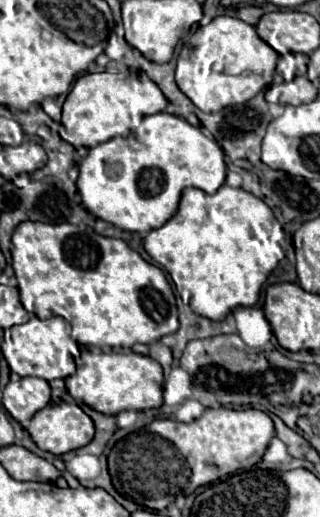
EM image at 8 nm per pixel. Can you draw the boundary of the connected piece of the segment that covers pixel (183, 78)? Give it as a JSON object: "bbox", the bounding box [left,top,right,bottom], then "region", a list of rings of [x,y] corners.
{"bbox":[176,16,278,112],"region":[[[218,16],[210,24],[200,26],[190,40],[182,46],[178,64],[176,64],[176,84],[178,88],[202,110],[202,112],[220,112],[226,106],[236,106],[242,102],[248,102],[252,96],[256,96],[260,90],[264,90],[274,76],[278,54],[276,50],[268,48],[264,40],[256,34],[256,28],[242,22],[240,18],[230,16]]]}

